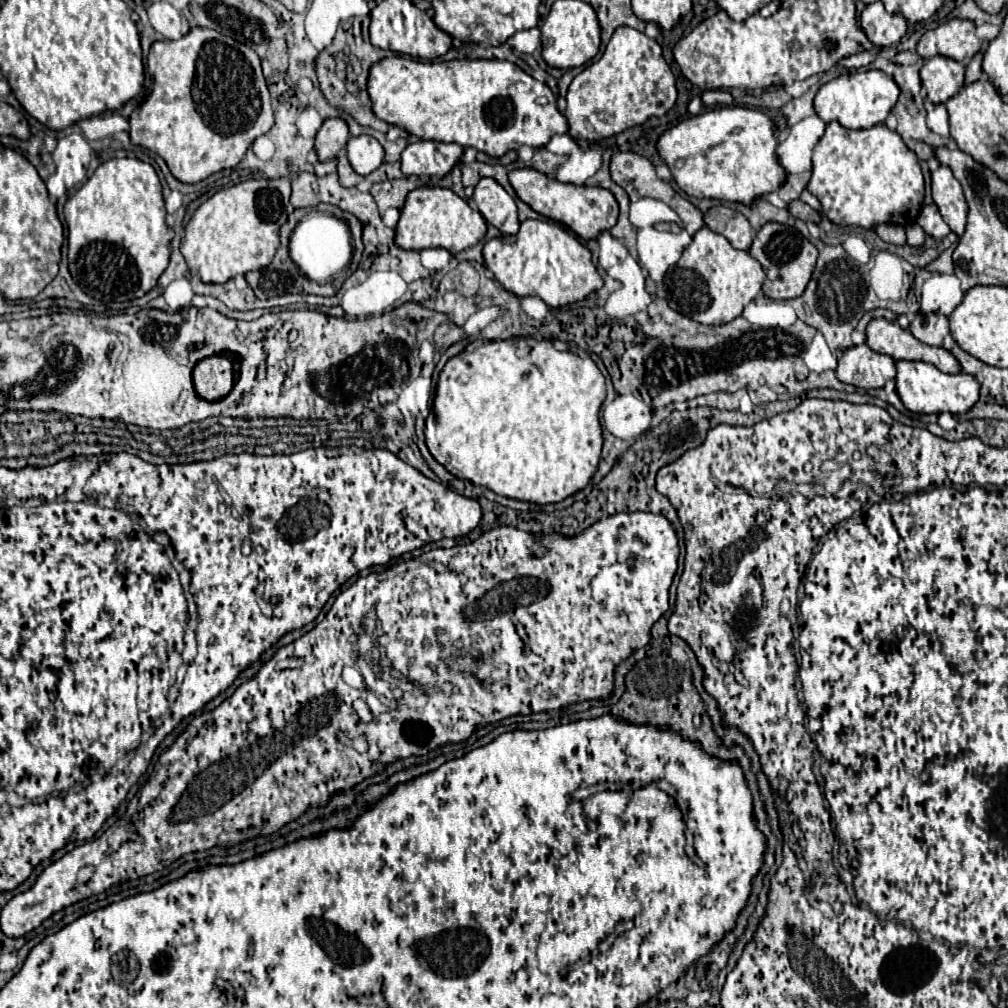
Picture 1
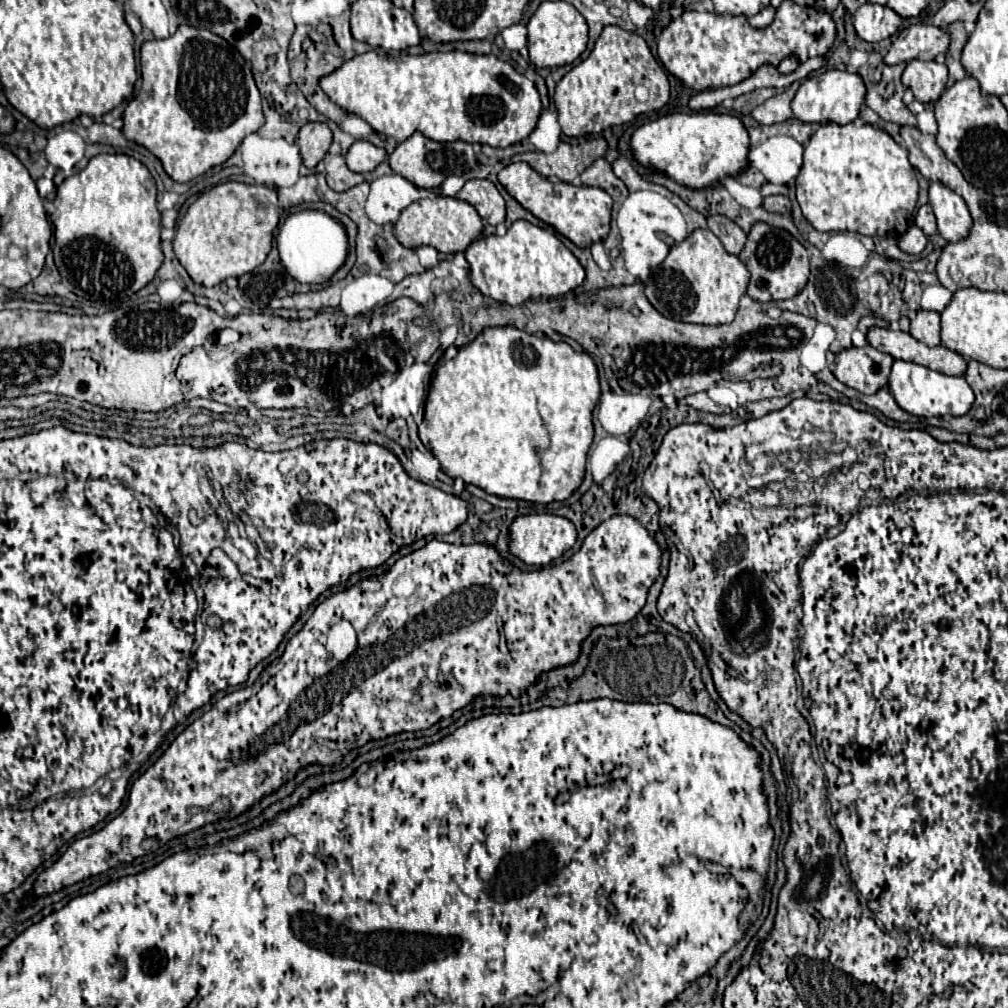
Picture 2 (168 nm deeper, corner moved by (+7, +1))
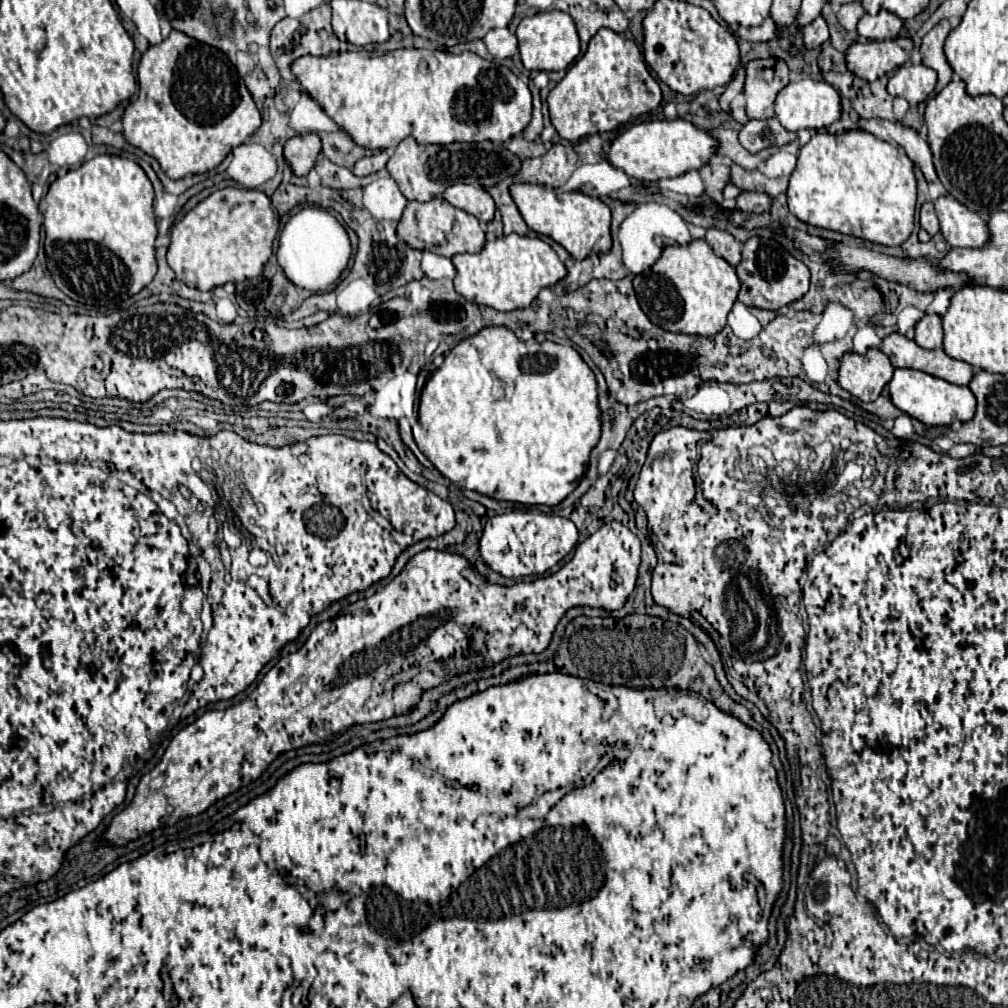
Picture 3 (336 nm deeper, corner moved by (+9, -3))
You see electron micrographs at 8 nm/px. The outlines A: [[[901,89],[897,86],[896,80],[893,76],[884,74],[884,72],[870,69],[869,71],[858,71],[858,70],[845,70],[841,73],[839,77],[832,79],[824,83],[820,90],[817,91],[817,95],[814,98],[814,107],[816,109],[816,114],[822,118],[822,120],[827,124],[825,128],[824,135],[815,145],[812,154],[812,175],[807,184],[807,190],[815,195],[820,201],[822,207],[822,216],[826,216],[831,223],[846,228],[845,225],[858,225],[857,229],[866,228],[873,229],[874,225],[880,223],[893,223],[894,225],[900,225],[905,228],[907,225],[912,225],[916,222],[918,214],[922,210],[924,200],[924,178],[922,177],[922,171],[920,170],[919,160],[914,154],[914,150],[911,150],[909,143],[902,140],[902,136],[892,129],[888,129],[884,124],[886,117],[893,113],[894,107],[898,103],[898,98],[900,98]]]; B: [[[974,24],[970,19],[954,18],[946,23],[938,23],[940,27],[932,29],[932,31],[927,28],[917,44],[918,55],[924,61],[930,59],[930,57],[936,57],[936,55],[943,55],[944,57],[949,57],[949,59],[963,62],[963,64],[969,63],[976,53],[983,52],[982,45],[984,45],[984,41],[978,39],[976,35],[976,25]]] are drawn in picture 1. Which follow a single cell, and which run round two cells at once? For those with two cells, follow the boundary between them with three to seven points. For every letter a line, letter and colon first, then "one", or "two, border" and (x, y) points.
A: two, border (827, 124), (835, 120), (846, 128), (852, 129), (868, 128), (878, 123), (883, 124)
B: one

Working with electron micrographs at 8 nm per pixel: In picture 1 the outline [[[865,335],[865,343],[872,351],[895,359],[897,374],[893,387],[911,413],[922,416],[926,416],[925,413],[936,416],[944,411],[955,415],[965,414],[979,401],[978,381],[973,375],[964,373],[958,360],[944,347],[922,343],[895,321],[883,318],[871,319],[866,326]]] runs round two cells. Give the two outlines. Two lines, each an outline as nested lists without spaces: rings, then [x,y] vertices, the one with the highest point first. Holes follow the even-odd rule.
[[[883,318],[871,319],[870,322],[868,322],[868,326],[866,326],[865,335],[865,343],[872,351],[882,355],[888,355],[892,357],[892,359],[895,359],[895,361],[906,360],[931,363],[931,365],[935,365],[938,370],[946,374],[956,374],[961,371],[960,363],[958,363],[958,360],[955,359],[950,351],[942,346],[922,343],[922,341],[916,339],[909,330],[903,329],[895,321],[887,321]]]
[[[899,360],[895,361],[896,377],[893,383],[903,405],[911,413],[921,414],[933,413],[932,416],[944,411],[955,415],[966,413],[979,401],[980,385],[973,375],[964,373],[946,374],[938,370],[931,363]]]

